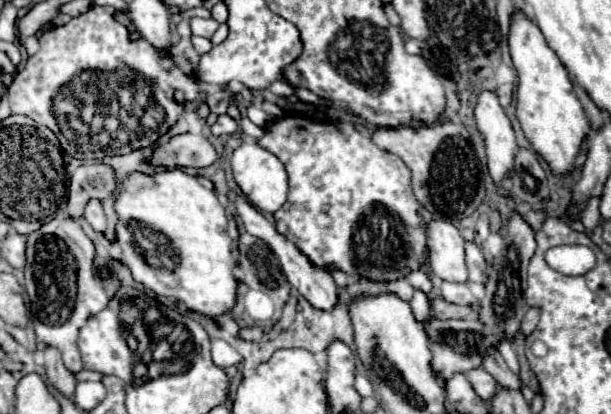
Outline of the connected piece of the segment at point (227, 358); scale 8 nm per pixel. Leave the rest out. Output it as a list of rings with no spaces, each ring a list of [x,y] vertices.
[[[212,340],[212,360],[214,364],[228,368],[232,364],[240,364],[240,354],[230,348],[224,340]]]

